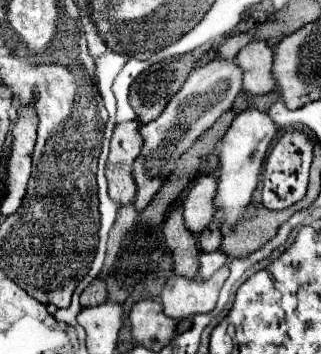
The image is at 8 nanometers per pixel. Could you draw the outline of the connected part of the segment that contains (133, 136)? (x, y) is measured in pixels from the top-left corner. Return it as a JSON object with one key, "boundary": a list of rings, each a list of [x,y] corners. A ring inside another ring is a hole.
{"boundary":[[[138,121],[116,125],[110,141],[106,179],[108,179],[110,199],[120,205],[132,203],[136,195],[136,185],[130,175],[130,165],[138,157],[140,147],[142,147],[142,139],[138,135]]]}

